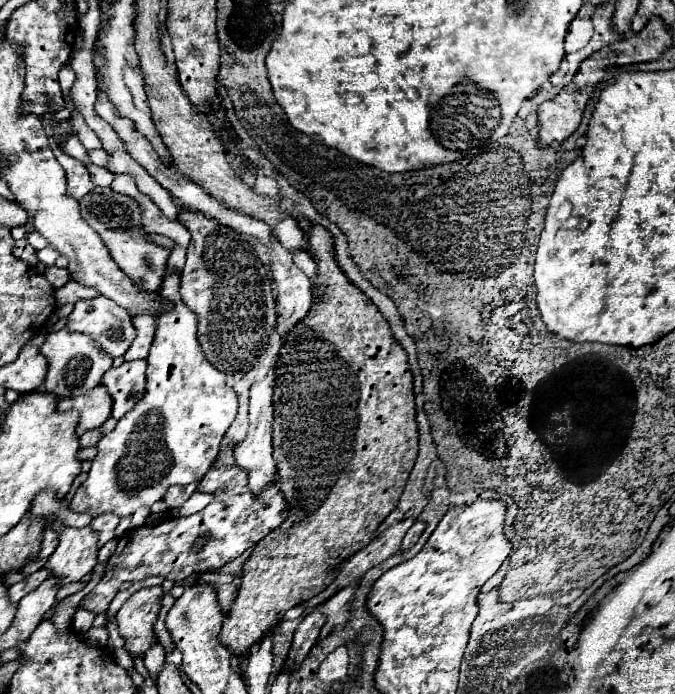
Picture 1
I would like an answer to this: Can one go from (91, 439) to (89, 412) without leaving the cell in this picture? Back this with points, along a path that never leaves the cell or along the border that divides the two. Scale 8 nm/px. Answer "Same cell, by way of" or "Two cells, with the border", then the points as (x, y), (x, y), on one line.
Two cells, with the border (80, 437), (89, 430), (100, 428)

